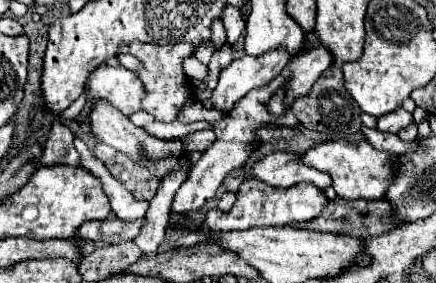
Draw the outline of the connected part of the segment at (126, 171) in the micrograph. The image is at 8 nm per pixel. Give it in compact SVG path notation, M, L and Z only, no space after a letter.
M118 152L114 160L106 162L106 168L116 180L120 180L134 194L136 200L152 200L160 186L160 180L168 172L180 168L180 164L178 158L166 158L150 168L144 168L144 166L136 166L130 158Z

